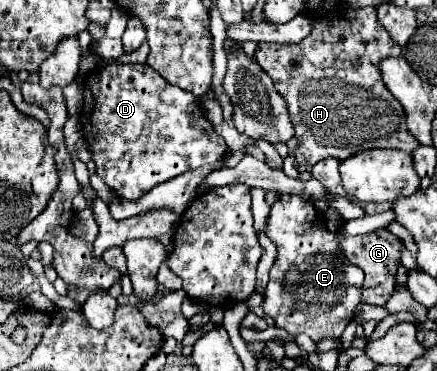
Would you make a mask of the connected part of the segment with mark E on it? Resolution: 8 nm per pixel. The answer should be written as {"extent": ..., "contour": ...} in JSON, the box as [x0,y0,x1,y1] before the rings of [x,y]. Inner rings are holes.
{"extent":[265,193,363,341],"contour":[[[287,193],[271,207],[265,233],[277,245],[277,259],[265,289],[265,313],[291,335],[305,333],[313,341],[339,339],[355,319],[363,285],[363,271],[349,263],[339,247],[341,233],[327,229],[325,217],[313,203]]]}

